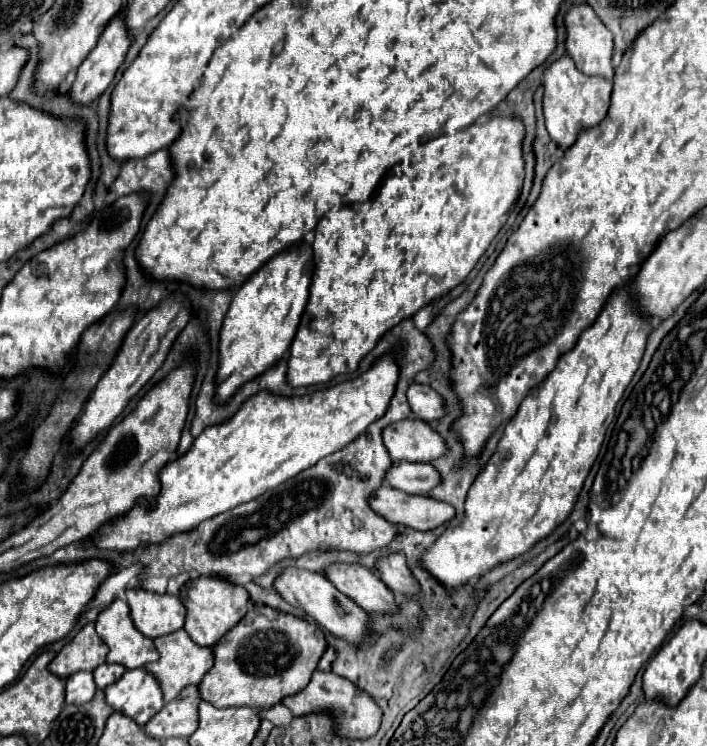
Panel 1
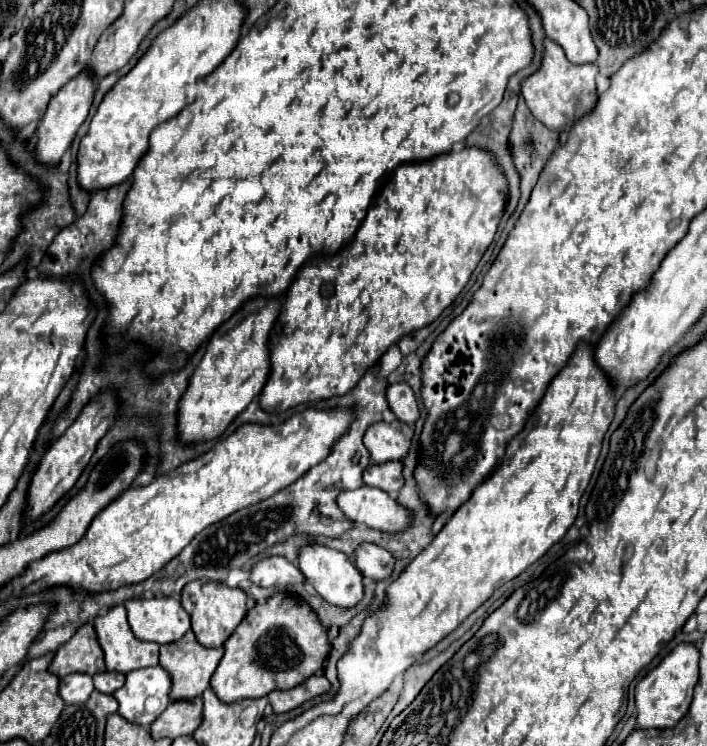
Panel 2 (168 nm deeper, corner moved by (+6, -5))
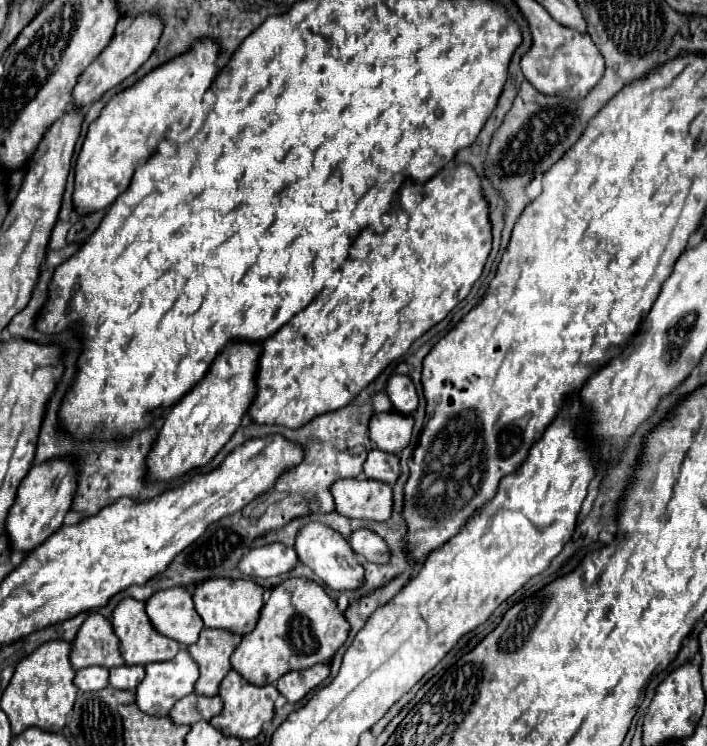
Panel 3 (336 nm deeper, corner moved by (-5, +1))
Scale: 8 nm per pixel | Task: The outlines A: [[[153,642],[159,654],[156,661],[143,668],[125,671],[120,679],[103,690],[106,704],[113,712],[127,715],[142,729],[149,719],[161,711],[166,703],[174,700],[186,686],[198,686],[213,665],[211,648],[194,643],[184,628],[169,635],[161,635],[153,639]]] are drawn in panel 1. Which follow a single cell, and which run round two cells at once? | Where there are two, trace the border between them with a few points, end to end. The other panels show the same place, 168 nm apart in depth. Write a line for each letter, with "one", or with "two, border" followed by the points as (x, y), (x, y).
A: two, border (143, 667), (156, 679), (164, 704)

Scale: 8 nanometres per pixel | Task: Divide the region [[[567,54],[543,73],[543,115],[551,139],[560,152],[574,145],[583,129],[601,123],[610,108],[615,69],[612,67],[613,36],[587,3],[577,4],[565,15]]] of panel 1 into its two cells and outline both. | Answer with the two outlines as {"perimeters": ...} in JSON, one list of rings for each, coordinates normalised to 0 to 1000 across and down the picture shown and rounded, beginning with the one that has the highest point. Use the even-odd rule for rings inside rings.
{"perimeters":[[[[830,4],[816,5],[806,11],[799,20],[799,35],[802,39],[801,66],[815,90],[832,102],[847,102],[854,106],[867,107],[870,92],[866,90],[868,67],[867,48],[857,34],[851,32],[846,20]]],[[[805,74],[789,78],[768,98],[768,154],[779,186],[792,204],[812,194],[825,173],[835,173],[850,165],[863,145],[867,107],[822,98]]]]}

